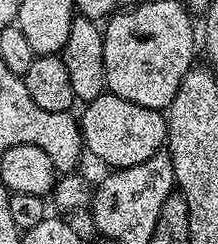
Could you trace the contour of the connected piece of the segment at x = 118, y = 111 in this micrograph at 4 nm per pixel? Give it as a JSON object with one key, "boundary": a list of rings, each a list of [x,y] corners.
{"boundary":[[[110,91],[86,102],[84,109],[87,110],[81,116],[81,128],[86,152],[111,165],[107,167],[112,170],[132,169],[137,163],[145,163],[167,144],[167,119],[160,110],[129,103],[129,99],[121,99]]]}

